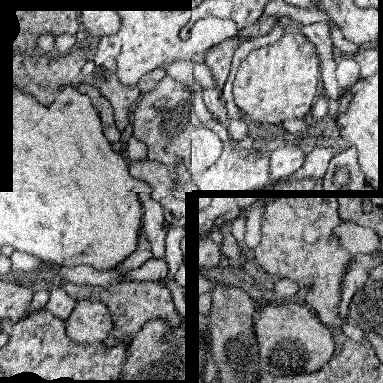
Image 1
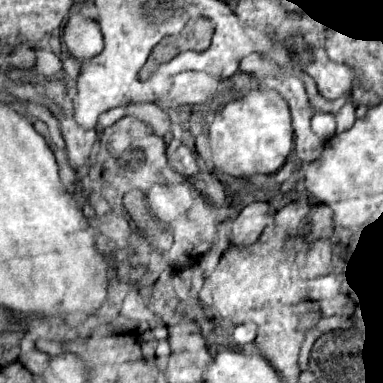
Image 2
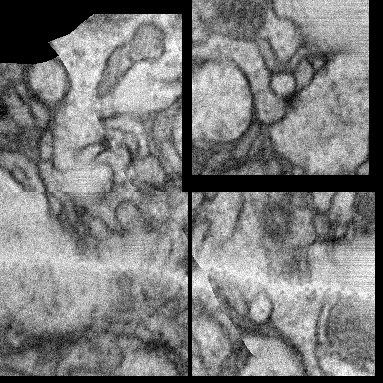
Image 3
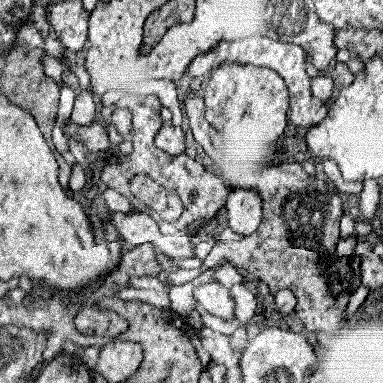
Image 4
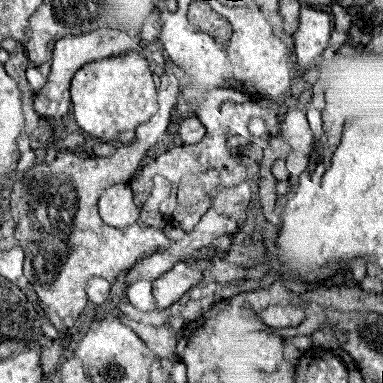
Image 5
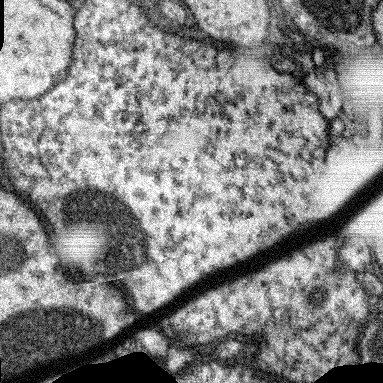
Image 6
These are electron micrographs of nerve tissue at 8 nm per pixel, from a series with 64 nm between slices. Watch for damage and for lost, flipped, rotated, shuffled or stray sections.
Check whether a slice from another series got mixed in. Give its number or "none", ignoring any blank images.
6

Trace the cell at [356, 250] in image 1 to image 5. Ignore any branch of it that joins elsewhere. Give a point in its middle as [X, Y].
[8, 264]

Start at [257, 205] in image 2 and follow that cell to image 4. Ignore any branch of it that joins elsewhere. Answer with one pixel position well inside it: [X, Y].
[245, 206]

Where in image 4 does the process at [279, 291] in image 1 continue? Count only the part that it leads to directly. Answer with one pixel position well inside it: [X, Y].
[286, 304]

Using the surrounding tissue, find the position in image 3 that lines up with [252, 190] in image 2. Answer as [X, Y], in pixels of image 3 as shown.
[220, 159]

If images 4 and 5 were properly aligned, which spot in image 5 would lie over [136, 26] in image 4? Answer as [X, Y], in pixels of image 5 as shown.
[244, 36]

